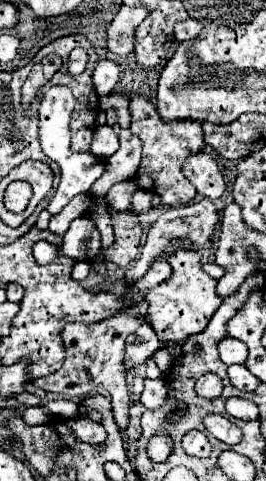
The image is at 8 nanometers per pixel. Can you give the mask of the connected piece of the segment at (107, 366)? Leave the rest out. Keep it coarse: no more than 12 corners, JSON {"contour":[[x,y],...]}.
{"contour":[[145,303],[93,325],[69,323],[63,367],[33,385],[82,397],[109,391],[121,433],[129,423],[125,339]]}

